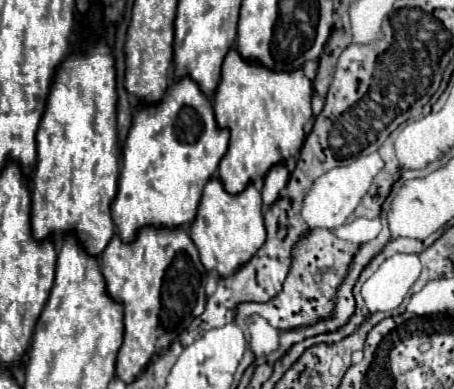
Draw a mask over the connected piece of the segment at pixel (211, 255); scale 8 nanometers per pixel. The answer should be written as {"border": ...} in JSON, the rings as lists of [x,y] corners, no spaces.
{"border":[[[211,179],[207,183],[197,209],[197,217],[189,227],[189,235],[193,243],[197,243],[205,271],[217,271],[219,277],[233,275],[237,267],[243,267],[257,253],[257,249],[265,243],[261,207],[261,193],[253,183],[239,195],[229,195],[219,179]]]}

